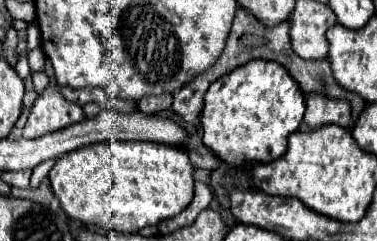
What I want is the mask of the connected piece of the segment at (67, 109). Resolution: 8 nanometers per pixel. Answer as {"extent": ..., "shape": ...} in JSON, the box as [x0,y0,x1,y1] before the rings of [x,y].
{"extent":[23,84,83,138],"shape":[[[49,84],[49,88],[41,96],[37,96],[31,108],[31,114],[23,128],[23,138],[39,138],[43,134],[57,132],[71,124],[77,124],[83,118],[83,108],[79,104],[65,100],[59,94],[57,86]]]}

